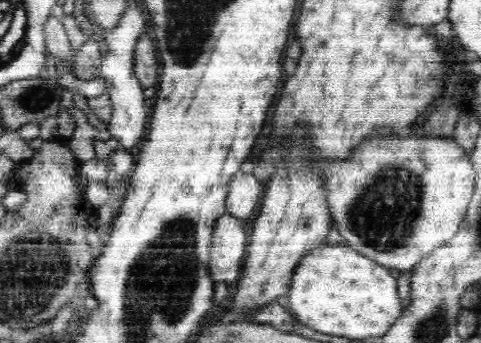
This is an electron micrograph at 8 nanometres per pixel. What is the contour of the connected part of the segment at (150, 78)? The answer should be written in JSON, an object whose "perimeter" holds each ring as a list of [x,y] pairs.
{"perimeter":[[[143,34],[134,50],[134,71],[140,85],[146,89],[155,86],[159,80],[159,60],[153,40]]]}

